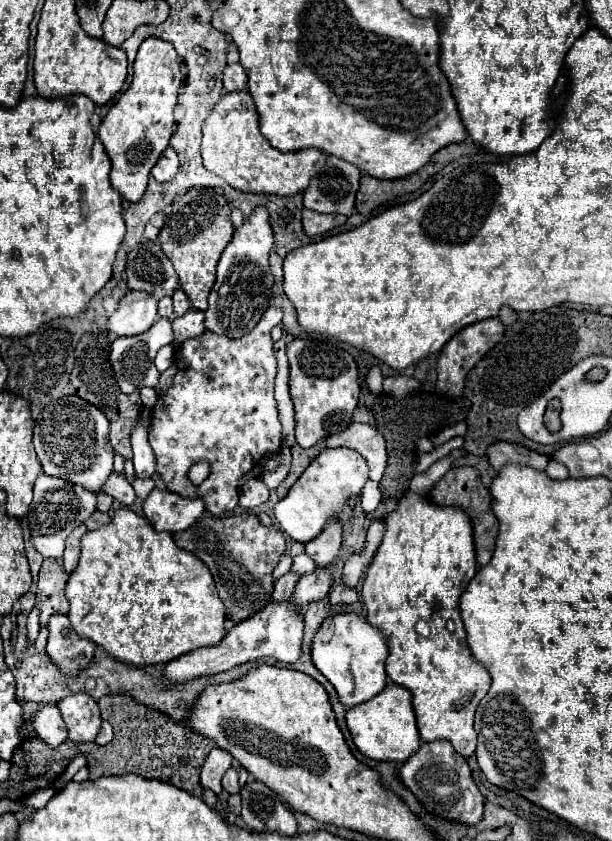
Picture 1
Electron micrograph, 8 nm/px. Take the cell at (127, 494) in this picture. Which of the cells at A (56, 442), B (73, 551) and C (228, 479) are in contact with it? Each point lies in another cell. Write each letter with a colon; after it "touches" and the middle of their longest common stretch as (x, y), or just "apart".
A: touches (105, 481)
B: apart
C: apart

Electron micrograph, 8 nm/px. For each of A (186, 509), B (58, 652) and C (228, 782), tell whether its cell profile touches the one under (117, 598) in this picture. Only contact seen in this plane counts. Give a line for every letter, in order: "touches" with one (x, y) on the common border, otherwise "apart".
A: touches (154, 527)
B: touches (77, 632)
C: apart

